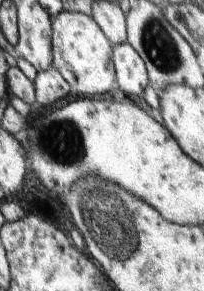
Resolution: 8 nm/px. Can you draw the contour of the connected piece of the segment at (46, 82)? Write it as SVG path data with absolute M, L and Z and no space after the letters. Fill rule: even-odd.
M55 66L45 69L45 71L37 72L34 85L36 100L41 105L53 105L53 103L65 99L71 92L71 86L63 79L63 76Z

